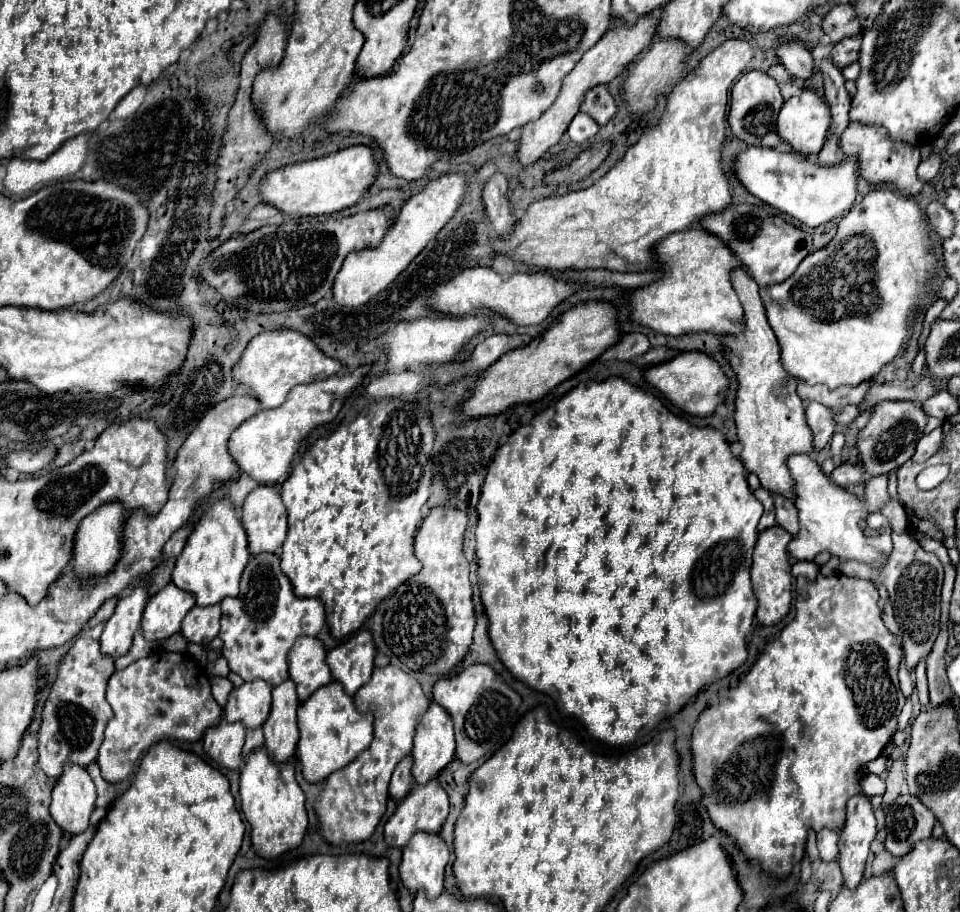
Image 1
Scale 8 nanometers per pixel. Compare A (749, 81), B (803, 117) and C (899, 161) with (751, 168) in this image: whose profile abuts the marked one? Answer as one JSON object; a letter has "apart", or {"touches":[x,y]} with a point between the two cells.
{"A":{"touches":[764,145]},"B":{"touches":[803,155]},"C":{"touches":[857,161]}}

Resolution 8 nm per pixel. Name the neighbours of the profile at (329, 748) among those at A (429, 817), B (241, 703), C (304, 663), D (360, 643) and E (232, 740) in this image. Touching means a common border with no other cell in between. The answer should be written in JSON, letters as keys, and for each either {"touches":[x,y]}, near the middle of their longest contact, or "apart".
{"A":"apart","B":"apart","C":{"touches":[317,690]},"D":{"touches":[343,687]},"E":"apart"}

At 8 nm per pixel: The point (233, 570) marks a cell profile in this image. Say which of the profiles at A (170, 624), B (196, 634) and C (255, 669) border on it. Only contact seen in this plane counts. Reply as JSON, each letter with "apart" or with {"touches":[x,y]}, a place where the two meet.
{"A":{"touches":[184,590]},"B":{"touches":[206,605]},"C":{"touches":[239,583]}}

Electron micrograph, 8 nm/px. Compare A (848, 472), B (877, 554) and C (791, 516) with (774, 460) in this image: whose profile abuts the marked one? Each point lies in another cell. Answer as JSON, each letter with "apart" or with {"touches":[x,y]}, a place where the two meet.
{"A":"apart","B":{"touches":[790,471]},"C":{"touches":[783,495]}}

